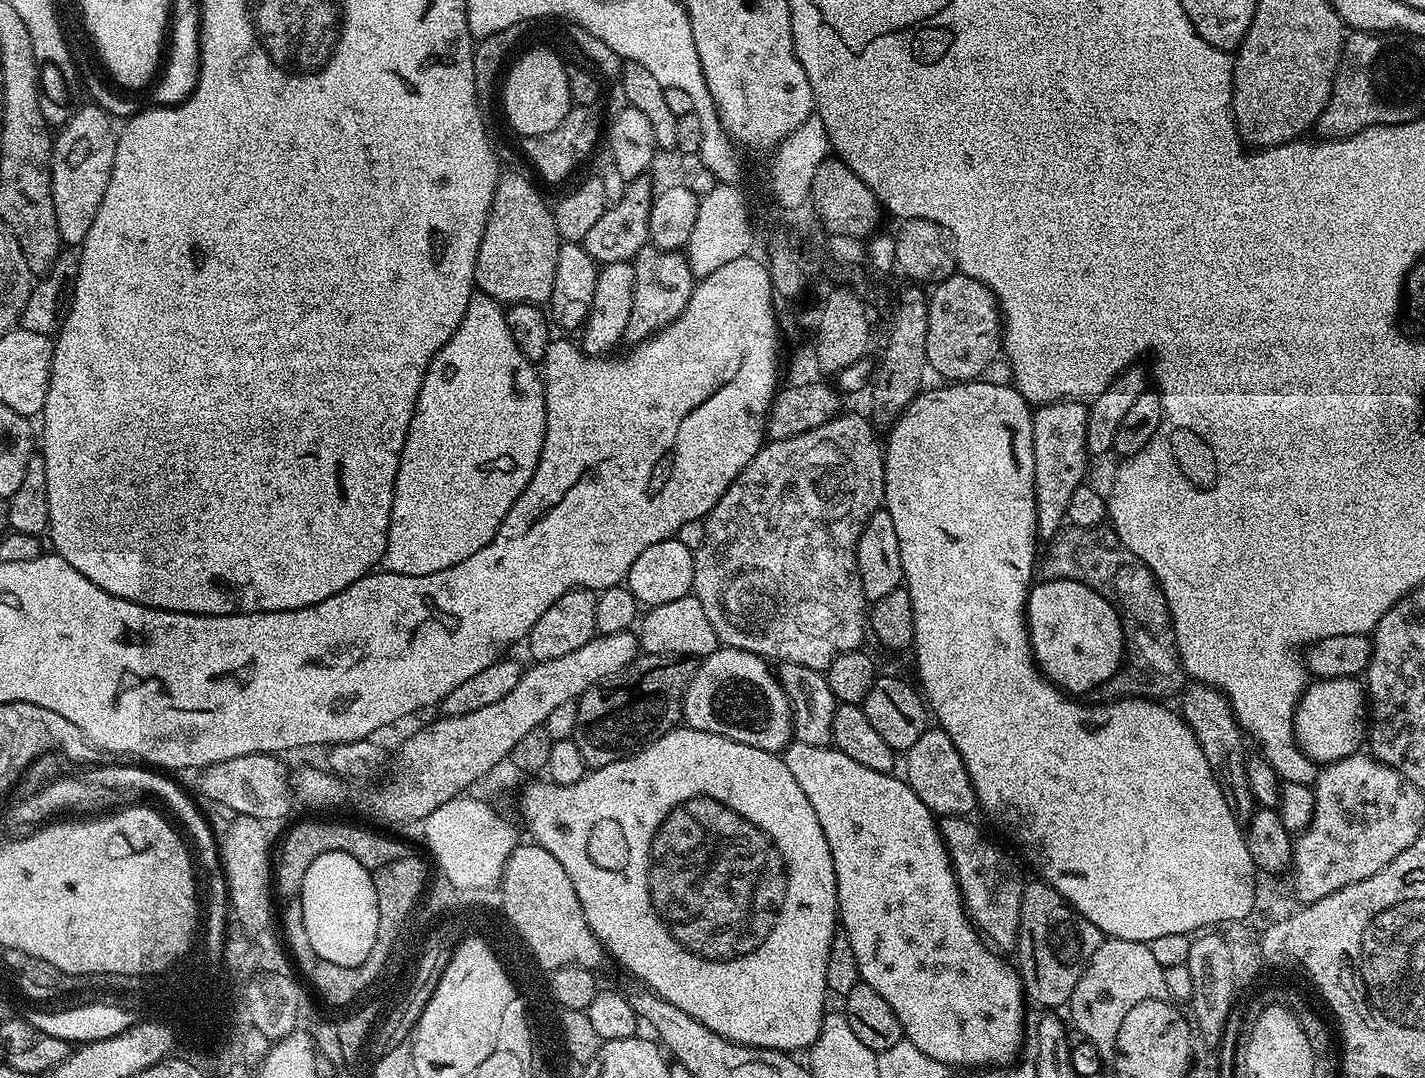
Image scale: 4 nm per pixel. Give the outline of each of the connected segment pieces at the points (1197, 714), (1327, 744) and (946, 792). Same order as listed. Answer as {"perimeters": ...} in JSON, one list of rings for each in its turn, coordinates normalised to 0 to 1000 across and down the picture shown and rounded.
{"perimeters":[[[[836,633],[832,637],[827,652],[838,685],[841,685],[841,692],[844,692],[844,699],[846,699],[846,708],[849,714],[852,714],[852,725],[855,725],[855,733],[858,733],[858,740],[860,740],[860,748],[863,748],[863,755],[866,755],[868,765],[874,766],[879,762],[883,747],[877,733],[877,722],[874,722],[874,680],[867,668],[862,647],[854,638]]],[[[945,627],[945,629],[936,629],[935,631],[924,630],[919,634],[912,647],[912,654],[909,656],[909,689],[912,697],[924,710],[935,709],[937,705],[941,705],[945,701],[951,701],[958,693],[959,680],[961,675],[961,657],[959,652],[959,638],[954,630]]],[[[652,673],[647,681],[647,685],[644,685],[644,688],[641,688],[641,692],[639,692],[636,698],[634,699],[633,720],[634,723],[637,724],[638,729],[641,733],[641,737],[644,737],[644,740],[647,740],[647,744],[658,758],[679,759],[683,756],[682,752],[684,754],[686,752],[685,734],[681,725],[681,718],[672,699],[669,688],[667,688],[667,681],[664,681],[659,673]]]]}

